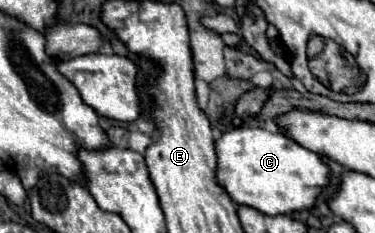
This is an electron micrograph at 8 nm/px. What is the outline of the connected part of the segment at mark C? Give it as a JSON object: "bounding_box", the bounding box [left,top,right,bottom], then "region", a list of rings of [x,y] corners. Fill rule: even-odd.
{"bounding_box":[215,126,329,216],"region":[[[241,126],[227,130],[215,142],[215,152],[217,182],[225,188],[227,196],[235,204],[251,206],[269,216],[311,208],[329,180],[329,168],[319,154],[295,144],[283,134],[273,134],[263,128]]]}

